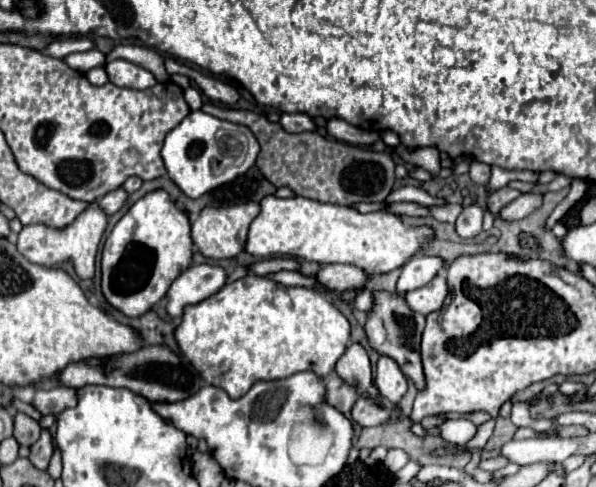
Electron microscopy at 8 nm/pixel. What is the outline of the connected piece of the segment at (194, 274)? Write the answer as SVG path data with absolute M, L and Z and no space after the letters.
M199 264L189 266L169 288L167 312L179 320L187 304L197 304L215 294L227 282L227 272L221 266Z

